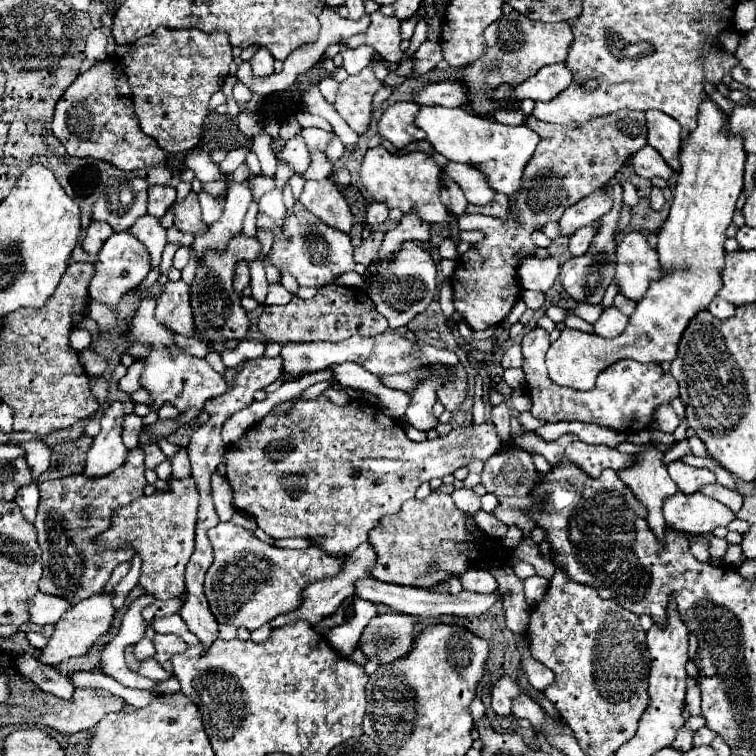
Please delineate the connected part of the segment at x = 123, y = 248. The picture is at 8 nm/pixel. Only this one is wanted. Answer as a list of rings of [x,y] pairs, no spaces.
[[[118,232],[104,242],[102,250],[98,252],[98,260],[94,262],[94,268],[96,276],[90,282],[90,298],[112,310],[130,288],[138,286],[146,278],[146,274],[150,272],[150,254],[146,246],[130,232]]]

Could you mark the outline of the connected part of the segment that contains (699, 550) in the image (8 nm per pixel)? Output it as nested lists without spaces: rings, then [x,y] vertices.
[[[692,540],[692,554],[694,554],[694,558],[696,558],[698,562],[708,562],[708,560],[710,560],[710,556],[708,556],[708,546],[706,546],[706,542],[702,542],[702,540]]]

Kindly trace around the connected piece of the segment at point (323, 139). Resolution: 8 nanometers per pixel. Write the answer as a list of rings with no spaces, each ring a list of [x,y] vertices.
[[[304,128],[301,130],[301,135],[309,151],[315,149],[324,151],[326,146],[336,138],[334,132],[326,132],[317,128]]]

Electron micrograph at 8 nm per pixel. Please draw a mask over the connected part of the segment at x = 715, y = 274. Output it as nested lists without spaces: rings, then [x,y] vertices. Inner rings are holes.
[[[706,100],[700,106],[696,130],[690,132],[686,142],[682,144],[682,152],[680,152],[682,170],[678,172],[678,182],[674,188],[674,198],[670,204],[668,218],[664,220],[664,224],[658,230],[658,248],[656,248],[660,254],[660,260],[676,260],[676,270],[672,274],[668,274],[666,278],[650,284],[644,298],[636,304],[636,310],[630,316],[626,330],[618,338],[606,340],[602,336],[594,336],[592,332],[564,328],[560,338],[550,344],[548,354],[546,354],[548,374],[550,374],[552,382],[556,382],[558,386],[590,390],[596,382],[596,376],[604,368],[608,368],[610,364],[614,364],[622,358],[632,358],[636,362],[656,362],[656,364],[672,362],[676,358],[678,340],[680,340],[684,328],[688,326],[690,318],[696,312],[708,308],[712,298],[718,294],[718,290],[722,286],[720,270],[724,266],[724,254],[726,254],[726,250],[724,250],[726,228],[732,222],[732,214],[736,210],[736,200],[738,200],[738,194],[742,192],[742,176],[744,176],[744,160],[746,160],[742,140],[736,136],[730,138],[730,132],[722,130],[722,126],[724,126],[724,116],[720,114],[718,106],[714,106],[712,100]]]

